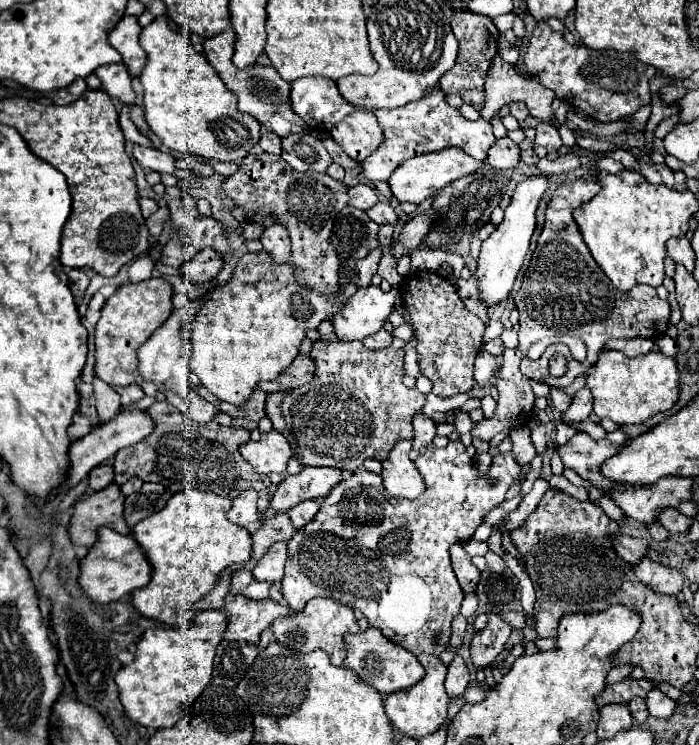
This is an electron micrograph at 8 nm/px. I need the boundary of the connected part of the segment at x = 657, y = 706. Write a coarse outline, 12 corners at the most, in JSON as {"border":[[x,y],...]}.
{"border":[[660,689],[648,691],[650,715],[670,717],[676,701]]}

